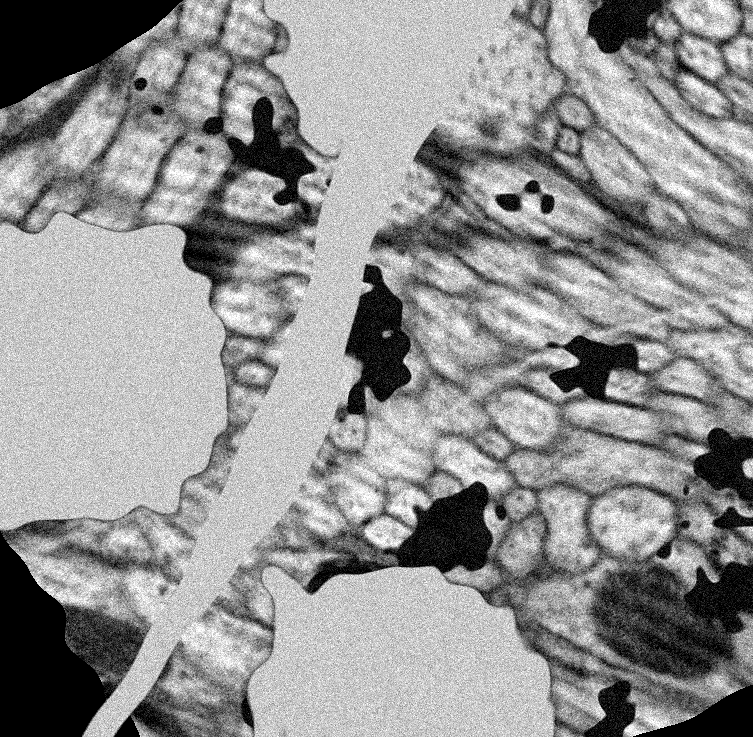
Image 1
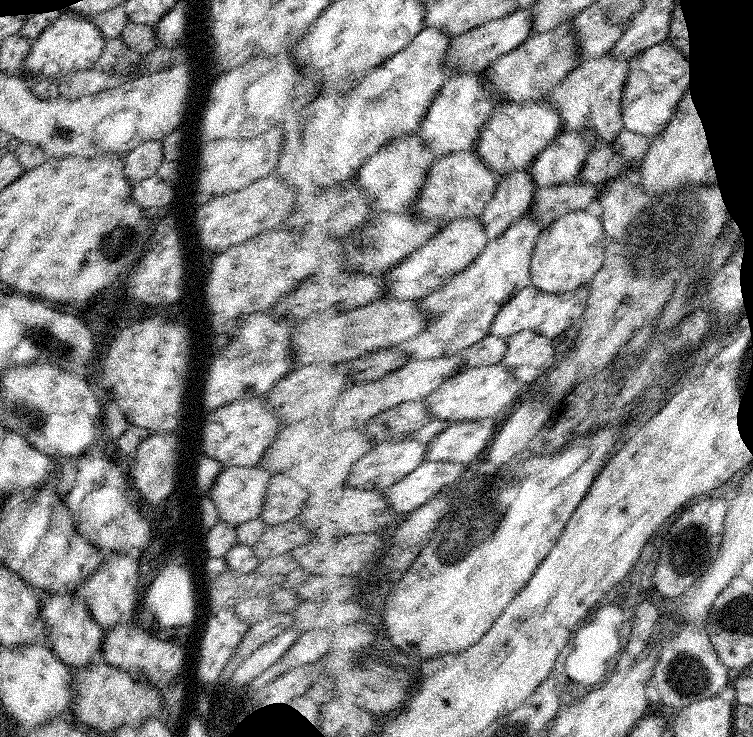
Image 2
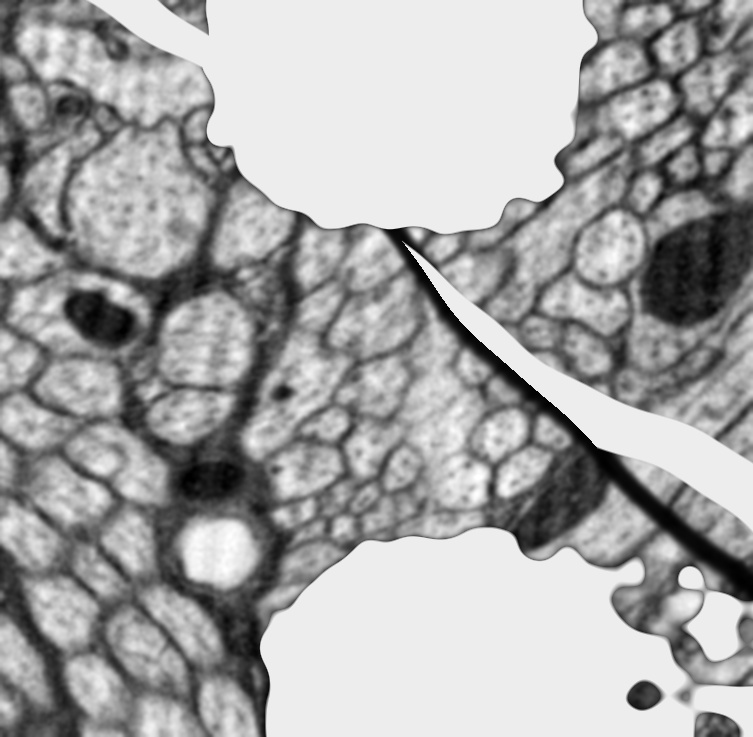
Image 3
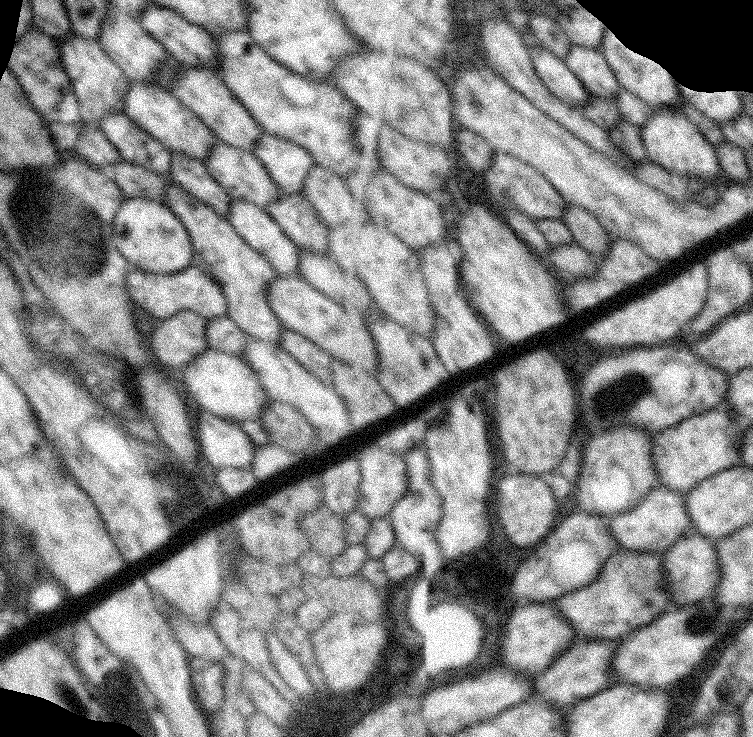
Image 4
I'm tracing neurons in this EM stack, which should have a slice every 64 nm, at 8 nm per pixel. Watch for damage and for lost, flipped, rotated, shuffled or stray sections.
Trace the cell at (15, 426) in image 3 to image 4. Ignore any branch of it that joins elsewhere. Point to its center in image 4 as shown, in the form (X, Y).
(662, 517)

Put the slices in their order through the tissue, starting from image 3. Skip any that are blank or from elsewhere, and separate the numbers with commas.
3, 1, 4, 2

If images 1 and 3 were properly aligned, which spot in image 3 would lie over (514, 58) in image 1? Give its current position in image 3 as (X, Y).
(129, 168)

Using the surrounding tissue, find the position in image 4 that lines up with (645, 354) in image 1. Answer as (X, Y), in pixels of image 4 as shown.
(324, 187)

